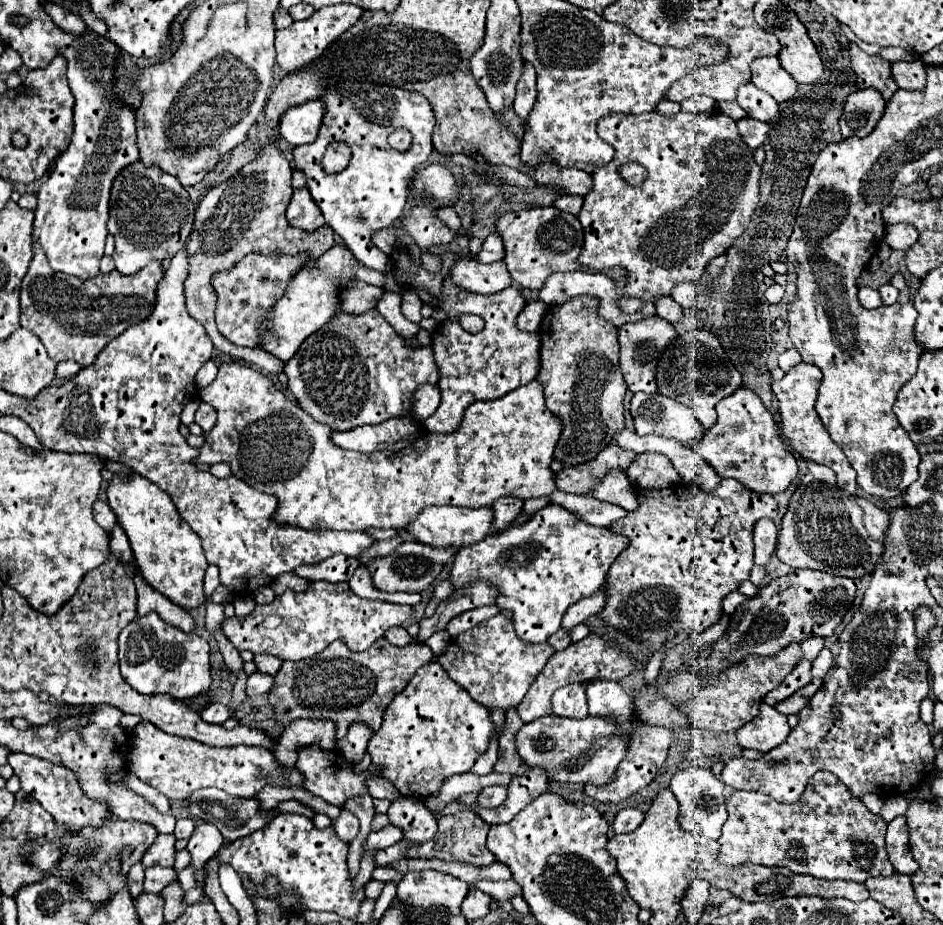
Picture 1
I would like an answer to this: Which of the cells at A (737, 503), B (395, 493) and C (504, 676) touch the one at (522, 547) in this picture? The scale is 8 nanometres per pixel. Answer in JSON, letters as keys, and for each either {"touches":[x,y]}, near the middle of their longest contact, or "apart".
{"A":{"touches":[618,555]},"B":{"touches":[577,516]},"C":{"touches":[521,638]}}

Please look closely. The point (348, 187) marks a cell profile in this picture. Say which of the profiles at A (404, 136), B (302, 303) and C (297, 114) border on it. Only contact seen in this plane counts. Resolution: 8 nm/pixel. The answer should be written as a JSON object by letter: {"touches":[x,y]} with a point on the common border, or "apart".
{"A":{"touches":[395,148]},"B":{"touches":[360,261]},"C":{"touches":[320,125]}}

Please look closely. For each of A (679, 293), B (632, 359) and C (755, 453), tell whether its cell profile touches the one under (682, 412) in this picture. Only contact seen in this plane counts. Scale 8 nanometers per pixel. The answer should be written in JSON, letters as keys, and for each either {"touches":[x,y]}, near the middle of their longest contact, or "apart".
{"A":"apart","B":{"touches":[645,392]},"C":{"touches":[695,440]}}

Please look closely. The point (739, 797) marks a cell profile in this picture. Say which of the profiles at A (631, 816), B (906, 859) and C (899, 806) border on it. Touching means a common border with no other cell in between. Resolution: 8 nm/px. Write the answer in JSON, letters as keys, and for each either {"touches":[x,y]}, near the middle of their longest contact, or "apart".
{"A":"apart","B":{"touches":[886,849]},"C":{"touches":[883,818]}}

